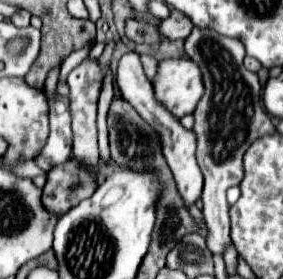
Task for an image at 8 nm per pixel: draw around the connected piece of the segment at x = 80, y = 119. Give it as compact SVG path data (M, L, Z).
M84 60L78 68L74 68L68 76L70 86L70 112L72 112L72 128L74 128L74 158L78 158L82 164L92 166L96 170L98 164L98 140L96 140L96 108L98 108L98 96L102 90L102 72L98 62Z

